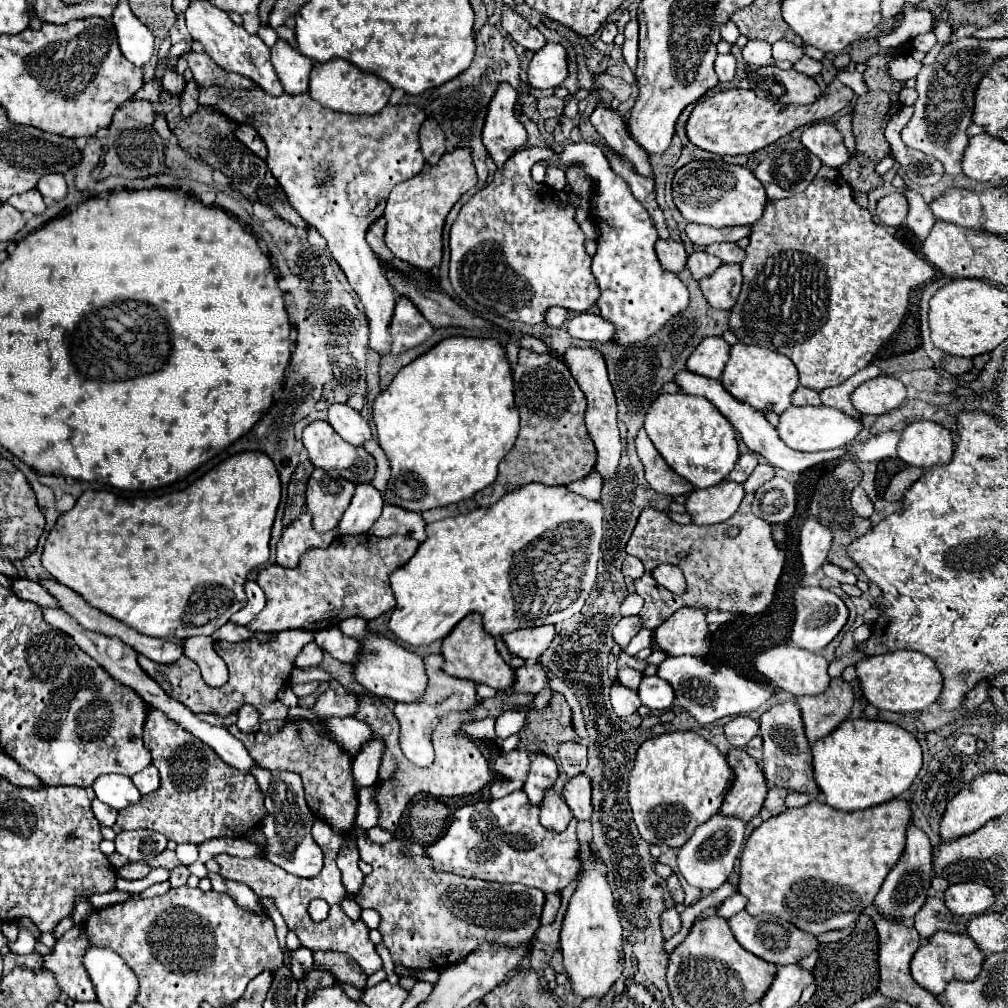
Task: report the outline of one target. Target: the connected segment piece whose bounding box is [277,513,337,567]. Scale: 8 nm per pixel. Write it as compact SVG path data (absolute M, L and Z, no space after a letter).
M299 515L289 527L283 529L281 539L277 541L277 563L283 567L295 567L303 555L303 551L311 547L329 547L329 543L337 537L337 529L327 533L317 533L311 525L311 515Z

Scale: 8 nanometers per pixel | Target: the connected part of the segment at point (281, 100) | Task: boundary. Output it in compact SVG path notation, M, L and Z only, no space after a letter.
M205 51L187 53L187 65L193 71L193 79L199 87L199 105L213 107L227 115L231 121L243 125L251 125L259 137L267 145L267 165L275 179L281 183L283 191L287 193L287 199L295 207L295 211L311 225L315 227L327 241L327 251L337 261L337 265L343 269L351 289L359 295L365 315L369 319L369 347L381 355L387 353L389 337L387 337L387 325L395 307L395 295L393 289L385 277L385 271L381 269L375 253L369 249L365 241L365 233L369 225L383 215L387 197L391 189L417 175L423 165L423 153L419 147L419 127L425 121L425 113L419 105L385 105L381 113L375 113L371 117L351 117L345 113L335 113L321 103L313 101L309 93L301 95L287 95L273 97L263 93L251 79L221 69Z

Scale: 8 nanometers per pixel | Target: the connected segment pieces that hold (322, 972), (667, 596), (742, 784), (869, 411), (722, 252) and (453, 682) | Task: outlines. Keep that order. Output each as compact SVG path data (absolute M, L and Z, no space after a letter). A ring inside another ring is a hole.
M313 967L311 971L305 973L303 983L305 983L309 989L313 989L315 985L333 985L333 983L335 983L335 977L333 977L327 969L323 969L323 967L319 967L319 969Z
M747 493L741 501L741 507L729 521L707 527L693 527L693 523L679 525L663 511L657 511L653 507L643 509L625 547L629 555L637 555L645 565L645 573L635 581L637 593L645 599L645 607L639 613L639 617L643 619L643 627L657 629L683 605L695 605L707 611L721 609L757 615L761 611L753 603L755 599L763 597L763 609L767 607L769 599L773 599L775 595L775 587L785 565L785 553L775 547L775 541L771 537L771 525L753 515L751 503L753 495ZM729 527L739 527L739 533L735 537L729 537ZM679 551L685 551L687 557L677 557ZM661 563L671 563L683 569L683 575L687 579L687 591L683 595L673 595L653 579L651 571Z
M733 747L727 753L727 761L735 773L735 781L725 795L721 813L727 813L731 817L743 817L745 821L749 821L761 811L765 803L769 791L765 775L757 761L745 749Z
M879 375L859 385L851 395L853 405L855 409L859 409L861 415L883 415L899 407L905 399L907 399L905 385L891 375Z
M713 243L705 247L707 253L719 257L723 263L741 263L745 257L745 251L737 247L737 243Z
M429 655L425 659L425 669L429 675L429 685L425 695L415 701L415 703L397 703L393 713L399 719L401 725L401 737L399 737L399 745L405 753L405 757L419 765L419 767L427 767L433 763L435 753L433 753L433 745L431 745L431 735L435 731L435 727L439 725L441 717L451 713L451 711L469 711L477 705L477 693L475 693L475 683L467 681L467 679L455 679L451 675L447 675L441 669L443 663L443 655Z

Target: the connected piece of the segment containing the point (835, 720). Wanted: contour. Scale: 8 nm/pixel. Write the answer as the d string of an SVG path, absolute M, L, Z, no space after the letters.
M843 677L831 679L829 687L821 695L803 695L797 699L805 733L809 743L829 735L839 723L843 723L853 707L853 687Z

